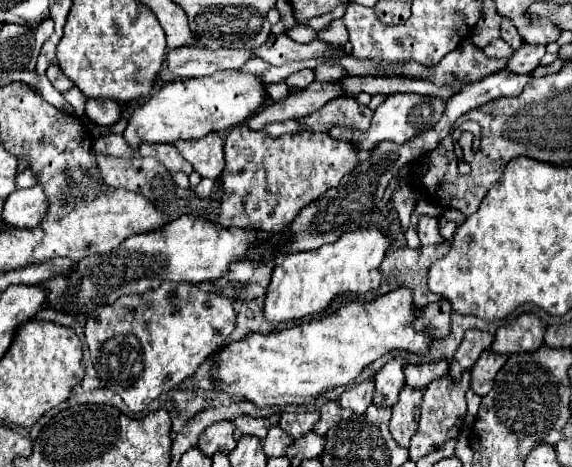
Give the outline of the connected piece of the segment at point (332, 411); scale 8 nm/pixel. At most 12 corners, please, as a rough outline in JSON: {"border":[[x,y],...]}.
{"border":[[336,401],[320,409],[322,417],[312,431],[326,435],[330,427],[353,415]]}

